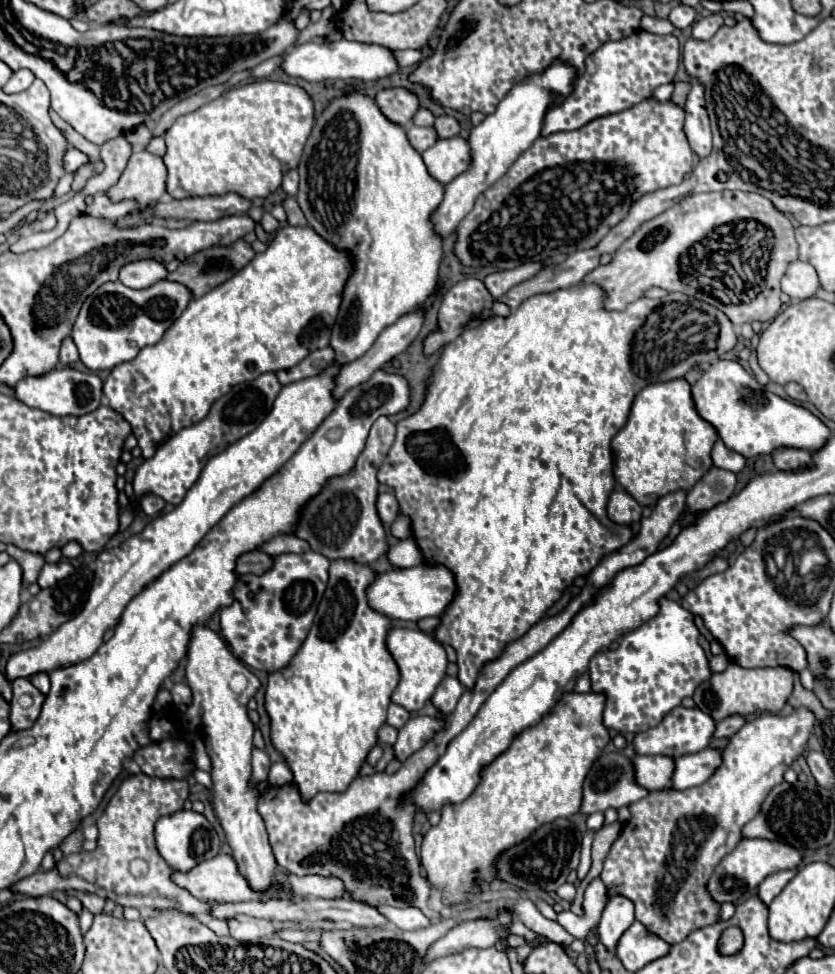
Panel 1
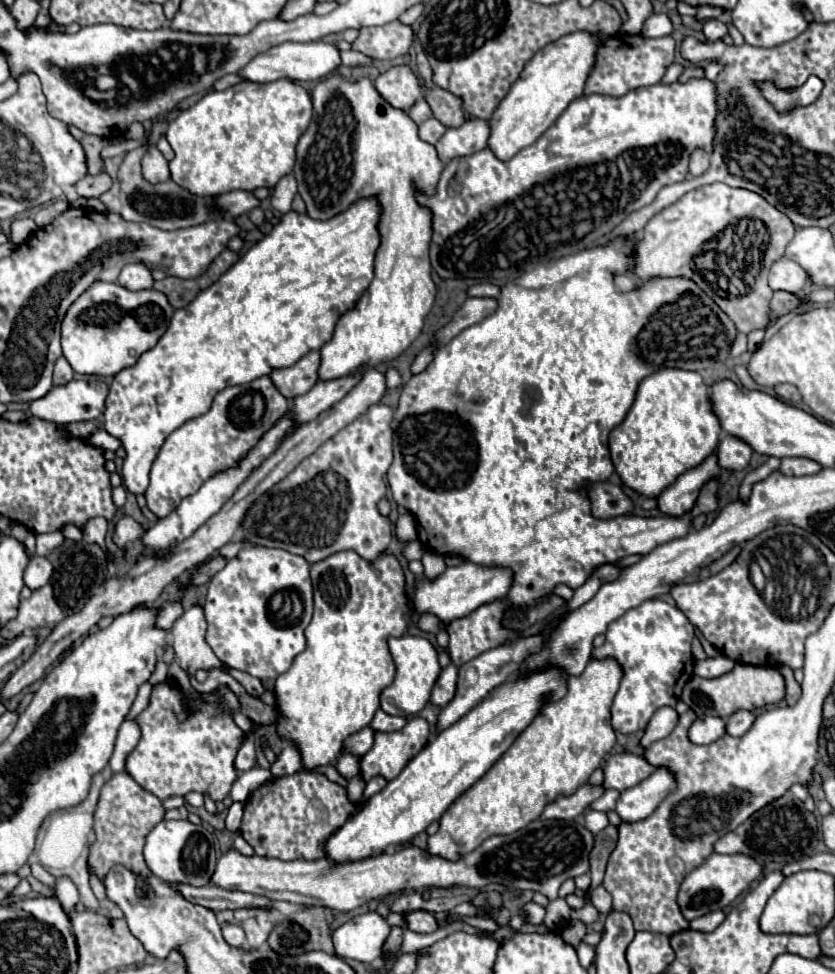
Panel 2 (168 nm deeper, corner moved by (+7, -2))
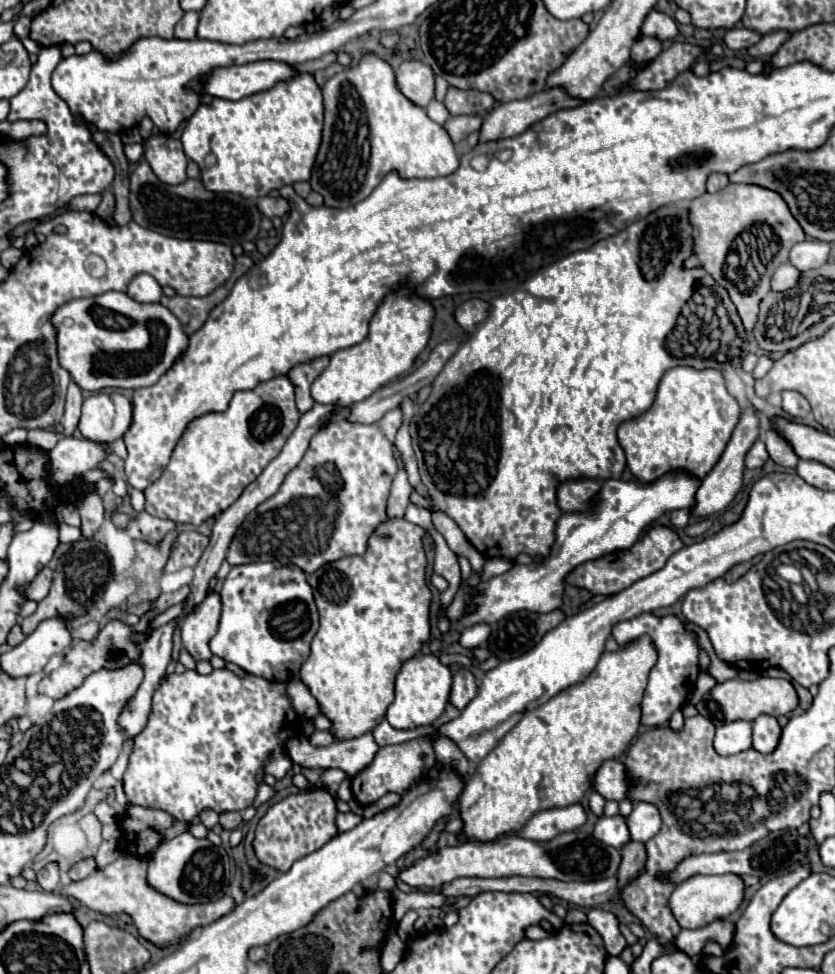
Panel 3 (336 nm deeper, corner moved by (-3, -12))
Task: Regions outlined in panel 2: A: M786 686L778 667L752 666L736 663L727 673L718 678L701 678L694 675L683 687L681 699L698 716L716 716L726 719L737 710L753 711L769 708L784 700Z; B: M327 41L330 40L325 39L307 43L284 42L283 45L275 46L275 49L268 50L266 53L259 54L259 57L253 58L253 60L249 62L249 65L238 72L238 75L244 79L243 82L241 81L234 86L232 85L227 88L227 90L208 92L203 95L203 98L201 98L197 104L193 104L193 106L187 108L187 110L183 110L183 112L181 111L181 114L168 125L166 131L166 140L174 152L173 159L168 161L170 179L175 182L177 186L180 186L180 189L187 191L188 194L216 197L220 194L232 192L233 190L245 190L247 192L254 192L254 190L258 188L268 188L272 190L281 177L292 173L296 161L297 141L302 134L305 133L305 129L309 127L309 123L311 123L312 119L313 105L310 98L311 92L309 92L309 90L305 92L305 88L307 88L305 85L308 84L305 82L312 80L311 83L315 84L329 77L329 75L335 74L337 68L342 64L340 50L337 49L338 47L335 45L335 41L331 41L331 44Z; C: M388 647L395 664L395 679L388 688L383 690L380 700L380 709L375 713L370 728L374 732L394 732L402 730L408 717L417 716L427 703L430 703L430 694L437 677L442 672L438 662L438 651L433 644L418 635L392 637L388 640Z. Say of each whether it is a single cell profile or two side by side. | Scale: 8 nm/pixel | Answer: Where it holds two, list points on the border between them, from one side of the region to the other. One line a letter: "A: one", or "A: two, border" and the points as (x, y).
A: one
B: two, border (244, 80), (249, 79), (261, 83), (285, 77), (304, 85)
C: two, border (379, 709), (393, 714), (406, 718)

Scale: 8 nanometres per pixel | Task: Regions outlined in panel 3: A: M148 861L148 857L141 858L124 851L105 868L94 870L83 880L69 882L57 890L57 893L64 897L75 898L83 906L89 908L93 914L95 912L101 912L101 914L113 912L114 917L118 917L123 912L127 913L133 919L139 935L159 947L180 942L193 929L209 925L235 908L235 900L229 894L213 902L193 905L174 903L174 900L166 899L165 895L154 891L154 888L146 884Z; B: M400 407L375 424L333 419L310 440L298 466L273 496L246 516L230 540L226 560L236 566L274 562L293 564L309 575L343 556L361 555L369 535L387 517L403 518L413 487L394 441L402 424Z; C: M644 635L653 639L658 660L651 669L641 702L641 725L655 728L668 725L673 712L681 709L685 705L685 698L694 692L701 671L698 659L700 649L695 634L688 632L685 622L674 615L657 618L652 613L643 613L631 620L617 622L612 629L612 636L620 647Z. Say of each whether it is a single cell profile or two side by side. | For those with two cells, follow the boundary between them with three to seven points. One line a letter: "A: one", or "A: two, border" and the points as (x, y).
A: one
B: two, border (401, 462), (392, 477), (389, 488), (385, 509), (385, 513), (388, 516)
C: one

